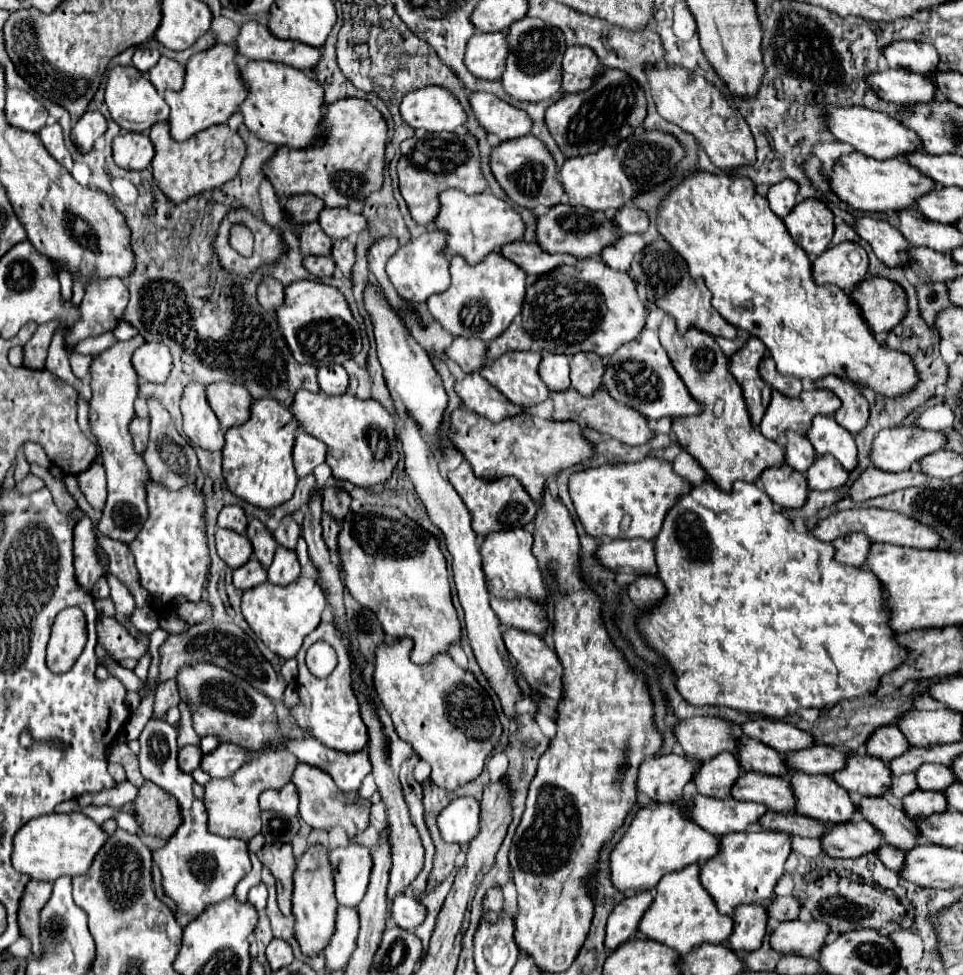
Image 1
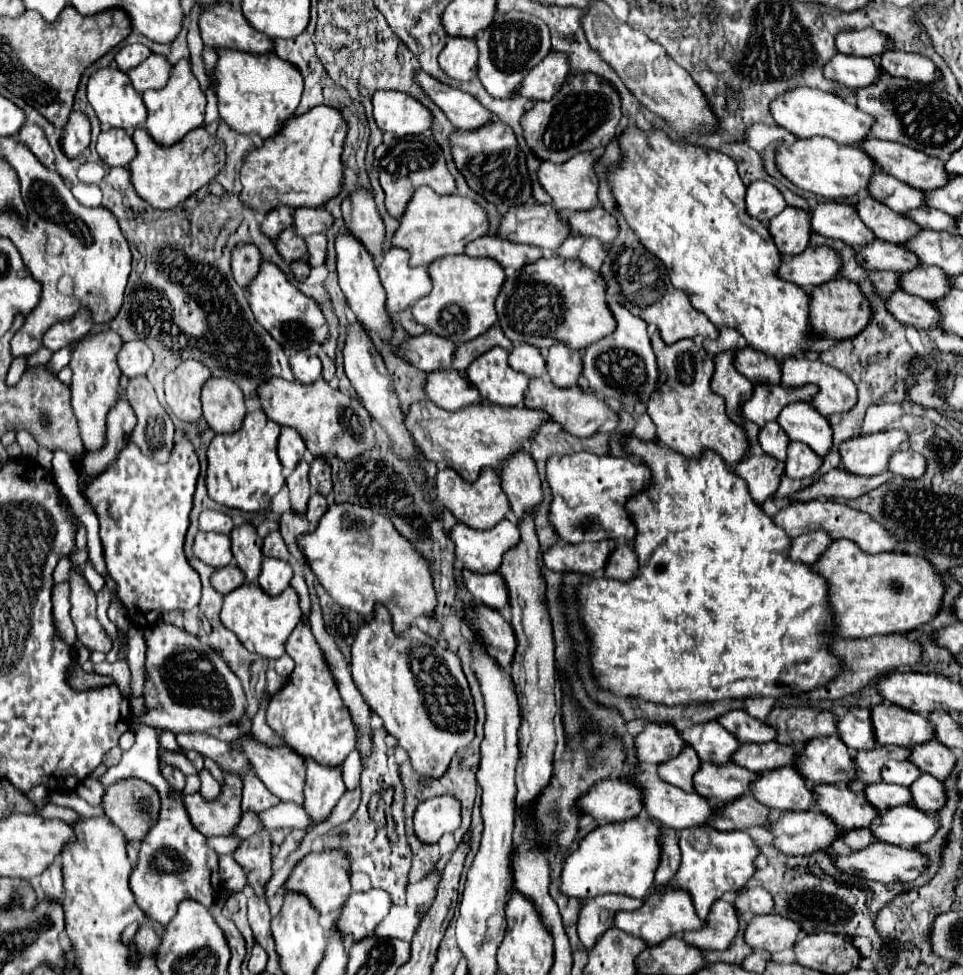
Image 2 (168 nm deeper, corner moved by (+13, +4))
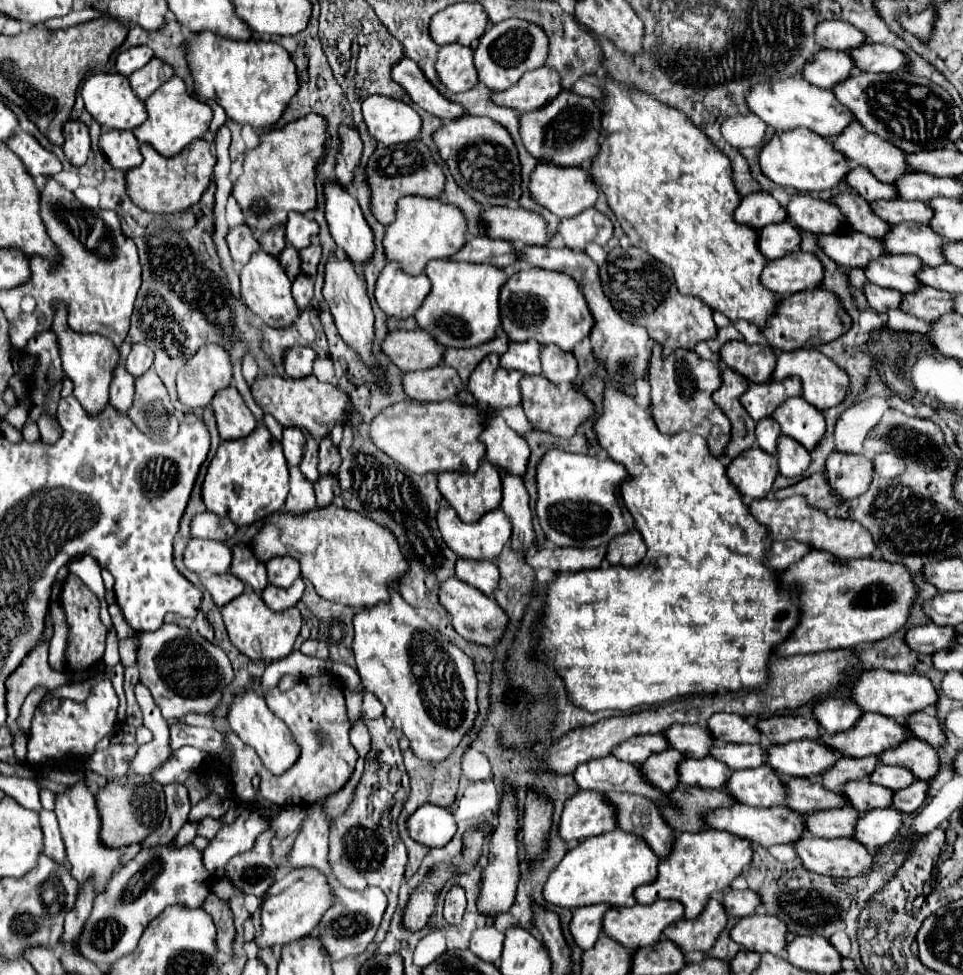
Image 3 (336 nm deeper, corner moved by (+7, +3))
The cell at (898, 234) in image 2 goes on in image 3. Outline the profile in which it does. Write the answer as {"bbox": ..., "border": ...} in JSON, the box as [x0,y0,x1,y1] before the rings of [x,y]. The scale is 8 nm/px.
{"bbox":[831,191,889,237],"border":[[[845,191],[845,193],[837,193],[831,197],[831,203],[835,203],[839,207],[839,211],[845,217],[845,223],[849,225],[849,229],[871,235],[871,237],[883,237],[889,231],[889,223],[885,223],[883,219],[879,219],[869,203],[859,197],[857,193]]]}

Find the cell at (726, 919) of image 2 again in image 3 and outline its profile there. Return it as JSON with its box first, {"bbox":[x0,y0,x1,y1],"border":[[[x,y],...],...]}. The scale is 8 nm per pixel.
{"bbox":[663,895,727,953],"border":[[[711,895],[707,901],[705,911],[699,915],[699,919],[683,919],[675,921],[663,931],[663,937],[673,941],[683,953],[689,951],[709,951],[713,943],[717,941],[719,933],[727,925],[727,915],[721,905],[719,895]]]}

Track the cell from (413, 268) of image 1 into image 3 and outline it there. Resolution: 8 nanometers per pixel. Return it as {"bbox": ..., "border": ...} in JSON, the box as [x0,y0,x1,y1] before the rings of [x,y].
{"bbox":[375,263,431,317],"border":[[[387,263],[375,285],[375,301],[387,317],[411,317],[427,297],[431,285],[425,273],[409,277],[397,263]]]}

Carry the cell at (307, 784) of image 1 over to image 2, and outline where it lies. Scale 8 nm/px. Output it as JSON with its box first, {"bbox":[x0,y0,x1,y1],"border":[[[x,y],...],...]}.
{"bbox":[243,738,305,806],"border":[[[249,738],[243,740],[243,750],[263,784],[283,802],[303,806],[305,764],[291,748],[269,748]]]}

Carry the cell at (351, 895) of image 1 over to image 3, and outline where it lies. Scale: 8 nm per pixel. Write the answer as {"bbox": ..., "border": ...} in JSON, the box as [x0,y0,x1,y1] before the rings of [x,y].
{"bbox":[255,869,333,947],"border":[[[297,869],[287,873],[283,879],[277,879],[263,895],[261,901],[261,911],[259,911],[259,927],[255,931],[255,945],[257,947],[275,947],[275,945],[287,945],[295,939],[307,937],[315,925],[319,923],[319,919],[323,917],[323,913],[327,911],[327,907],[331,907],[333,895],[331,895],[331,887],[327,885],[327,879],[323,873],[319,873],[317,869]]]}

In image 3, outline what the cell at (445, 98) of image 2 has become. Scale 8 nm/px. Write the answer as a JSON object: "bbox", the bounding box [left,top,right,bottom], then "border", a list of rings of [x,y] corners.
{"bbox":[391,57,465,121],"border":[[[407,57],[395,63],[395,67],[391,69],[391,79],[407,91],[413,103],[417,103],[427,113],[439,117],[441,121],[459,119],[465,113],[463,107],[441,97],[439,91],[421,75],[421,69],[417,67],[417,63]]]}

